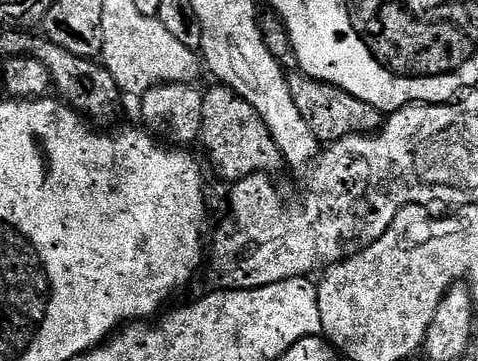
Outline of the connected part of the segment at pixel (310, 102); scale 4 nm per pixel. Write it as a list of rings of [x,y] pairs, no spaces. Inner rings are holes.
[[[298,71],[292,72],[288,76],[287,83],[295,107],[299,110],[311,133],[322,144],[332,144],[347,136],[371,134],[380,129],[384,123],[384,114],[378,106],[365,103],[364,100],[349,95],[343,88],[313,80]]]

